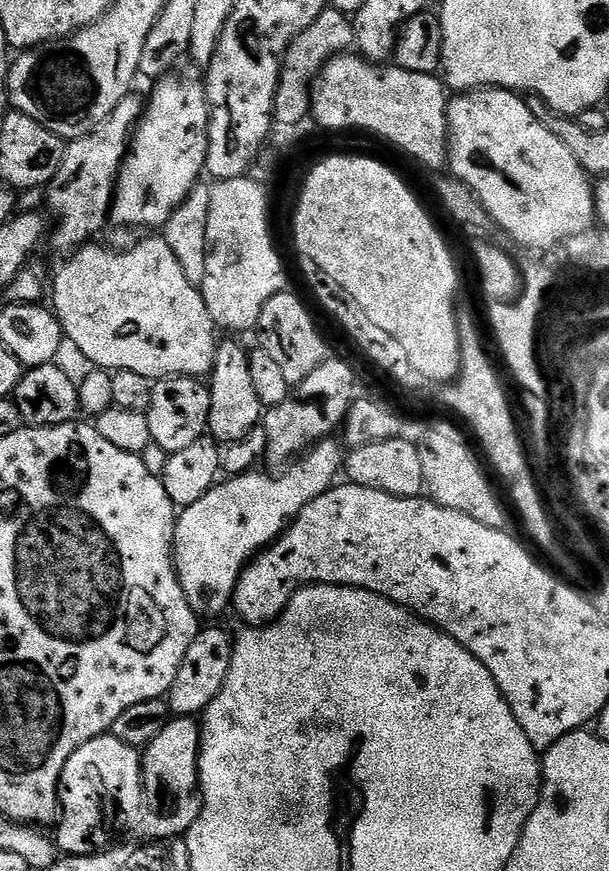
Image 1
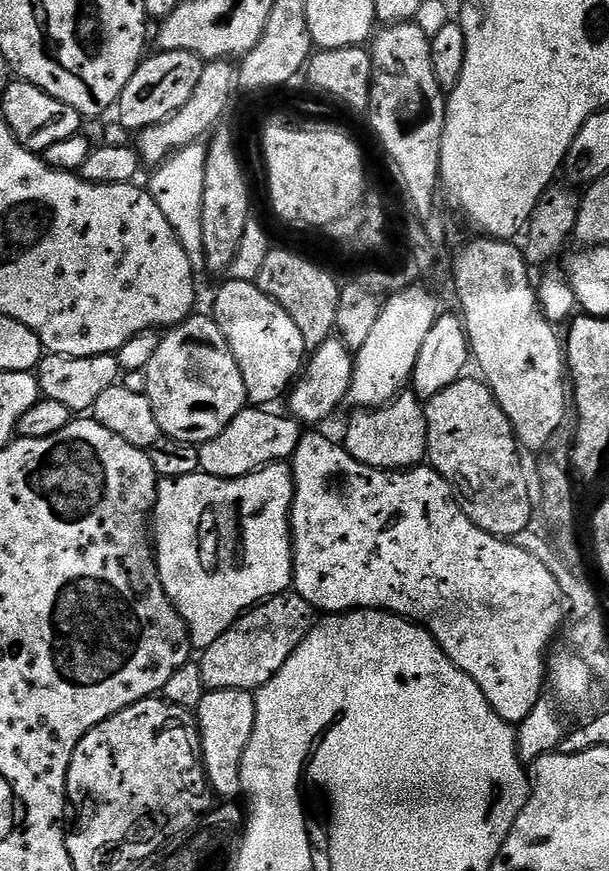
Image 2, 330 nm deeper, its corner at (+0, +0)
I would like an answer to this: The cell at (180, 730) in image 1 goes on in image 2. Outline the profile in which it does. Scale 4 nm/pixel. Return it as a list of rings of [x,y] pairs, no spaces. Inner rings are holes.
[[[242,690],[205,691],[199,708],[194,712],[200,730],[200,754],[211,791],[228,802],[241,799],[242,758],[250,742],[250,734],[256,725],[256,698],[251,692]]]

